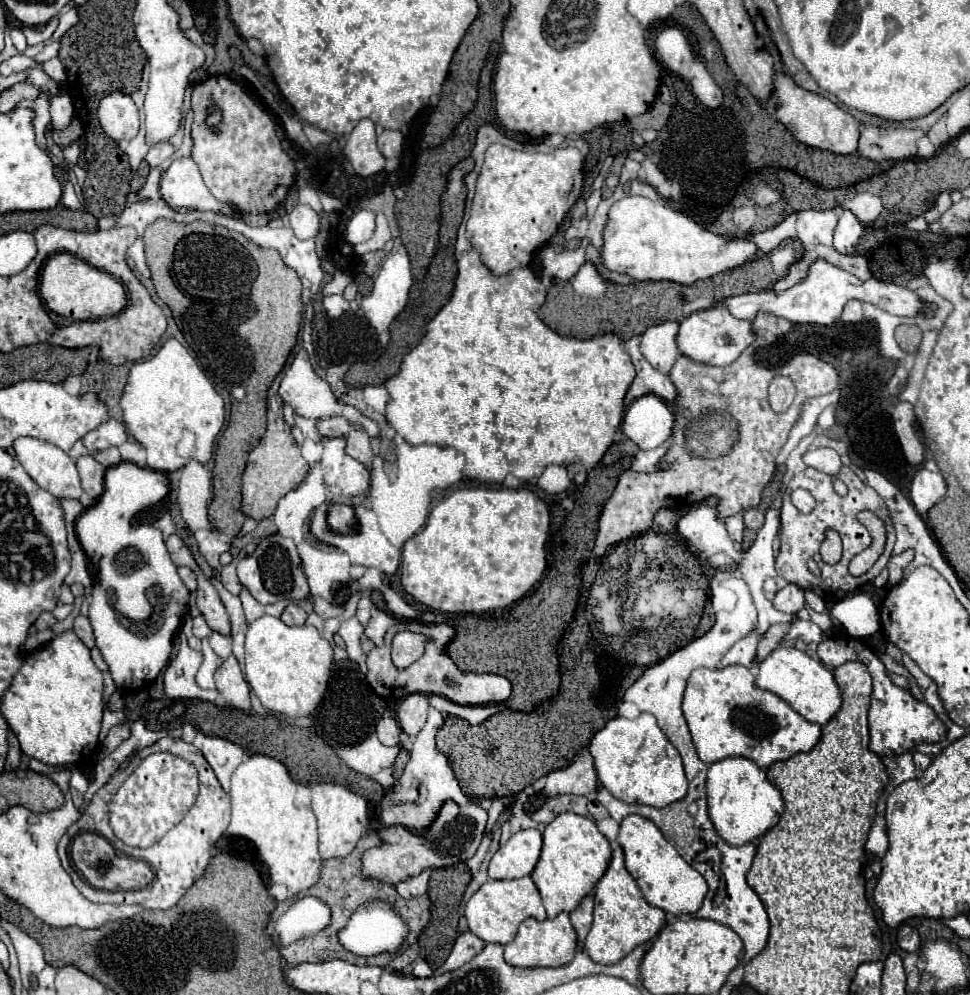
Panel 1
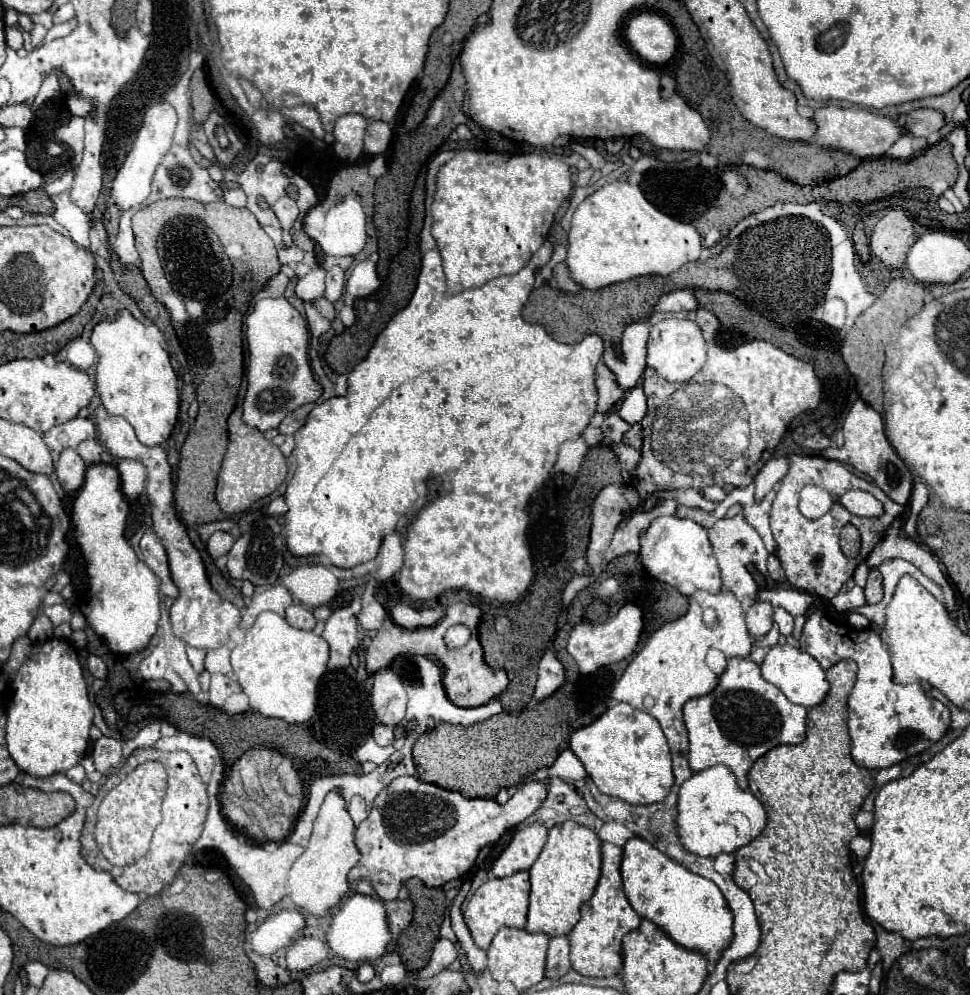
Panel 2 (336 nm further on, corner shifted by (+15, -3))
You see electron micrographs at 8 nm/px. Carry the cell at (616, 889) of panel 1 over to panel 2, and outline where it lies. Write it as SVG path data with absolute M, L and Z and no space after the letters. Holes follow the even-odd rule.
M612 843L602 845L602 875L596 887L596 893L590 901L582 905L582 919L576 923L570 939L570 961L572 967L586 977L612 977L622 971L622 937L632 929L638 929L640 915L630 907L620 877L622 847Z

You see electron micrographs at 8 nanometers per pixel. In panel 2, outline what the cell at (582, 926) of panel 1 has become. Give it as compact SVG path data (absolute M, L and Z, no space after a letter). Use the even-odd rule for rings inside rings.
M558 935L550 939L548 957L546 957L546 977L562 977L570 969L570 943L568 937Z

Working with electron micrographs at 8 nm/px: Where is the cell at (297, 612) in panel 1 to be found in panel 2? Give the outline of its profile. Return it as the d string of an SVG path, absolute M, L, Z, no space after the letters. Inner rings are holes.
M290 605L286 609L286 621L296 627L296 629L314 629L316 627L316 619L312 615L312 611L304 605Z

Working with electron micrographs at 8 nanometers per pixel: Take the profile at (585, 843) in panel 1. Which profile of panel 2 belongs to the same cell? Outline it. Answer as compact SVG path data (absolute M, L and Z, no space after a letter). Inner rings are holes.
M564 821L548 831L548 841L530 867L530 909L526 931L546 933L548 937L568 935L576 921L580 921L580 907L586 903L600 879L600 847L598 835L574 821Z

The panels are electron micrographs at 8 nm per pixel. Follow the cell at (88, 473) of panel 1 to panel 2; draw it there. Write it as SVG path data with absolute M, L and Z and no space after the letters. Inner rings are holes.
M64 449L60 453L60 459L56 463L56 475L64 491L78 491L84 483L88 465L80 459L80 455L74 449Z

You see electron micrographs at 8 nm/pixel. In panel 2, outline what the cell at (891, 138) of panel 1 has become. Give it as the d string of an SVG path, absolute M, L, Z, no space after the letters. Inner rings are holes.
M916 109L906 115L906 129L910 135L928 137L944 127L944 113L934 109Z

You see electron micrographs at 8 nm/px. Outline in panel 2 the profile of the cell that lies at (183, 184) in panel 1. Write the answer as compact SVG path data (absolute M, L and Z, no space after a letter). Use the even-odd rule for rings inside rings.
M230 189L230 191L224 191L224 199L228 205L234 205L234 207L246 207L246 195L242 189Z

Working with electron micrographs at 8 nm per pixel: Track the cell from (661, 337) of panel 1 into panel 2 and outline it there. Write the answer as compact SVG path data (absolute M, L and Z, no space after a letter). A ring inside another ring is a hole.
M646 321L632 323L624 331L620 353L616 353L610 347L604 351L604 365L616 375L616 381L624 391L632 389L638 383L646 367L648 333L650 333L650 325Z

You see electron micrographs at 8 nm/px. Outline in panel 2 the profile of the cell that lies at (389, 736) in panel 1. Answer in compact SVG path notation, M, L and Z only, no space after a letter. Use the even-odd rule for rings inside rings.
M376 725L372 737L378 745L390 745L390 743L394 743L394 727L392 725Z

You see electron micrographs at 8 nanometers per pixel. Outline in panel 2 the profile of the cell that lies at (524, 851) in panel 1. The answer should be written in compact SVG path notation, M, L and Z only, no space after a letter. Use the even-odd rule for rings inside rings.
M530 823L524 829L516 831L510 845L496 859L492 873L496 877L508 877L518 871L528 871L538 859L542 847L546 845L548 829L540 823Z

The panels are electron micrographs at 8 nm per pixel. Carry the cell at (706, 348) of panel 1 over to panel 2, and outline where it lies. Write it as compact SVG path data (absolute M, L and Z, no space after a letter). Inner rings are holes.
M653 310L649 319L652 329L650 329L650 337L648 337L646 367L652 367L666 381L678 381L678 383L688 381L702 369L702 365L706 361L706 343L704 343L702 331L700 331L698 323L690 321L686 315L688 312L670 314Z

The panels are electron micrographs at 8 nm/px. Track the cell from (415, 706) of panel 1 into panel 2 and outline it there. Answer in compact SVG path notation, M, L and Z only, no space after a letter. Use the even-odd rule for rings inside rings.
M390 667L374 673L372 709L380 723L398 725L406 715L406 701L407 693L402 679Z

